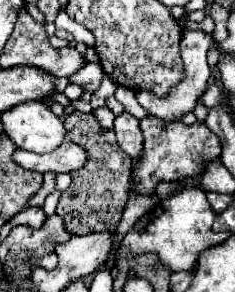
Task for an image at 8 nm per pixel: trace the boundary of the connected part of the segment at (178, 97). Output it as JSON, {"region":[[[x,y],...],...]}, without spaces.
{"region":[[[185,30],[183,32],[183,38],[181,38],[181,58],[183,58],[183,66],[185,66],[183,80],[167,94],[167,98],[157,98],[153,92],[137,92],[139,104],[151,116],[161,118],[161,120],[167,120],[167,122],[177,122],[187,112],[193,112],[195,106],[197,106],[197,102],[199,102],[199,98],[203,96],[203,92],[207,88],[209,76],[211,76],[209,64],[207,64],[207,52],[209,52],[209,48],[215,48],[215,46],[217,46],[217,42],[209,34],[199,32],[199,30]]]}

